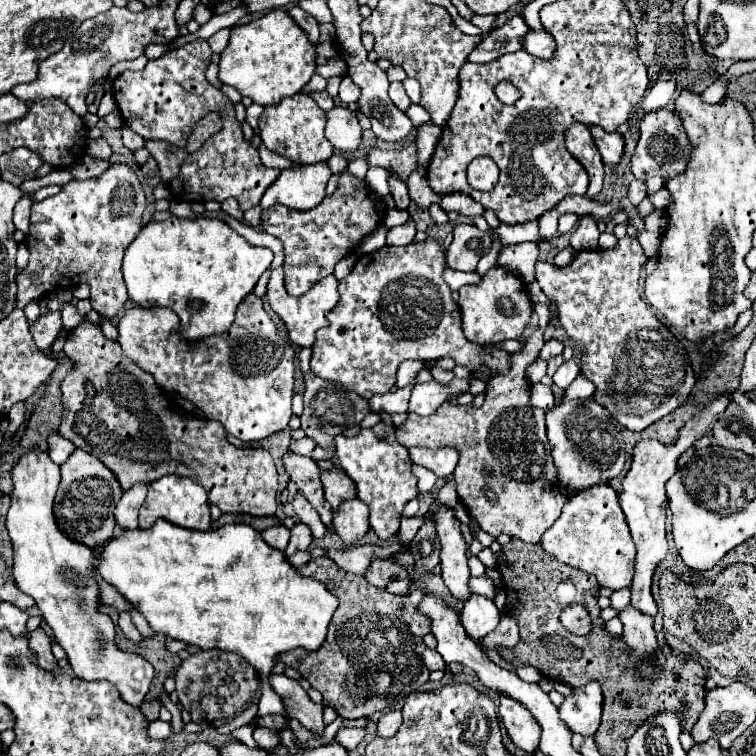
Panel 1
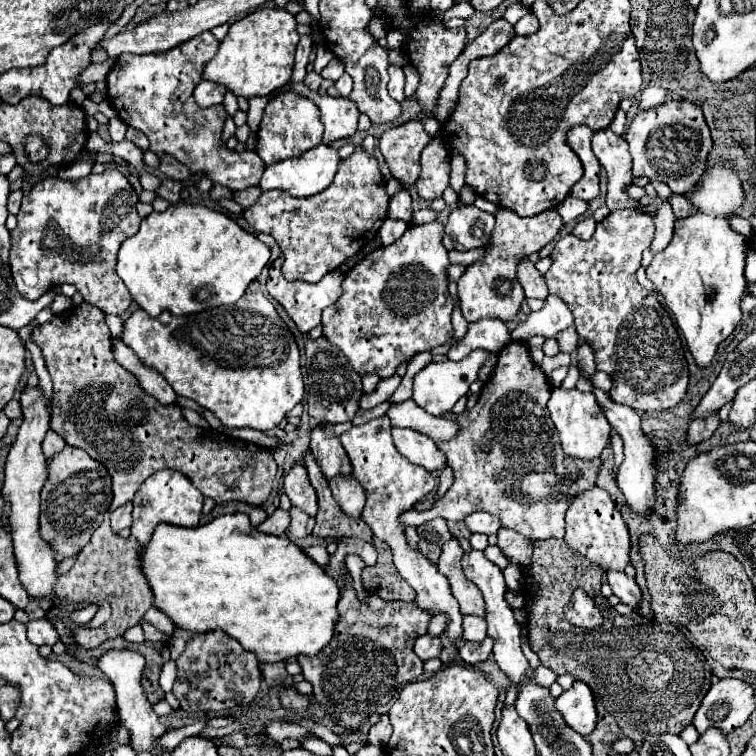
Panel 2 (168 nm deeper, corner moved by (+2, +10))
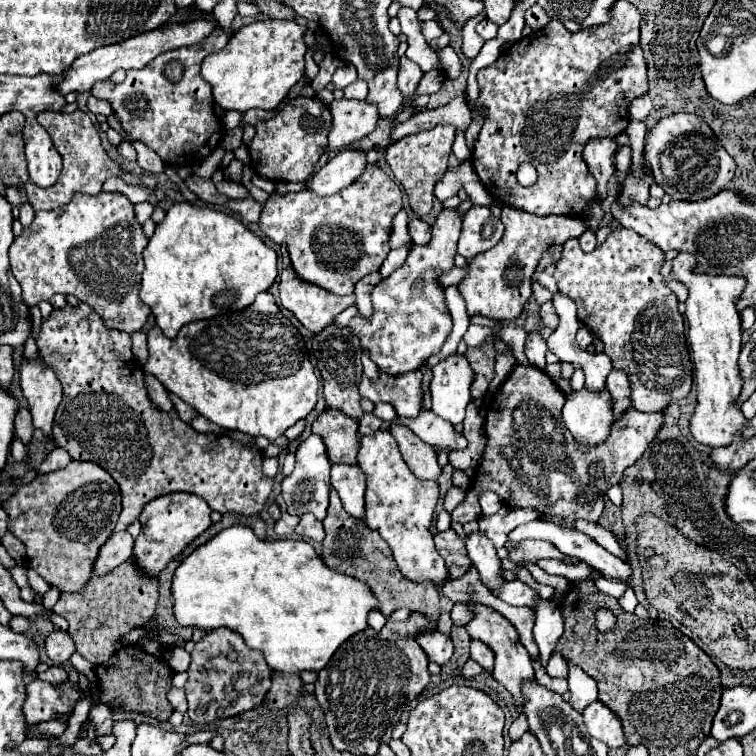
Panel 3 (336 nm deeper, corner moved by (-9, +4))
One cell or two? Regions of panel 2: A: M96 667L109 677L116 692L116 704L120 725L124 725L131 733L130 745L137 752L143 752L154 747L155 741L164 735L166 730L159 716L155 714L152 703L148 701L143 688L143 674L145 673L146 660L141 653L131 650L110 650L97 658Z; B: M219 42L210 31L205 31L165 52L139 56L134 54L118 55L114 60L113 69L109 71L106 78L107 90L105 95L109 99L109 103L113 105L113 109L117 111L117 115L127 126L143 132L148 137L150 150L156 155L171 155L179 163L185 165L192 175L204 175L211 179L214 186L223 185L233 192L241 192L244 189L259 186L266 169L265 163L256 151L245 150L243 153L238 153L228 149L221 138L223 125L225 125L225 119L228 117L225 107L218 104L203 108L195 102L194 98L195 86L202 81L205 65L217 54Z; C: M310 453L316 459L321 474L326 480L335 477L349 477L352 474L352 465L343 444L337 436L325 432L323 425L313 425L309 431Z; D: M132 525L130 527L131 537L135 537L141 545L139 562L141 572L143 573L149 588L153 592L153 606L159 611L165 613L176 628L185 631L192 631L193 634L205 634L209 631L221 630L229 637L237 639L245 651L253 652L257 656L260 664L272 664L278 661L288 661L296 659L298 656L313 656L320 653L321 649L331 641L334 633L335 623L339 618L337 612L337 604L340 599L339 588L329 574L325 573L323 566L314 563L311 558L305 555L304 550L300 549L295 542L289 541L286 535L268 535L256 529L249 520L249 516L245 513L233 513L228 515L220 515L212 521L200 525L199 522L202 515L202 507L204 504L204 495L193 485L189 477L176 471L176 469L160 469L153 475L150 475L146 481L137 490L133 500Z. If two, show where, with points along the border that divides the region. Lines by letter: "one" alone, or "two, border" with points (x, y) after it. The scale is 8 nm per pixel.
A: one
B: one
C: one
D: two, border (199, 525), (181, 526), (162, 521), (152, 530), (149, 539), (141, 546)

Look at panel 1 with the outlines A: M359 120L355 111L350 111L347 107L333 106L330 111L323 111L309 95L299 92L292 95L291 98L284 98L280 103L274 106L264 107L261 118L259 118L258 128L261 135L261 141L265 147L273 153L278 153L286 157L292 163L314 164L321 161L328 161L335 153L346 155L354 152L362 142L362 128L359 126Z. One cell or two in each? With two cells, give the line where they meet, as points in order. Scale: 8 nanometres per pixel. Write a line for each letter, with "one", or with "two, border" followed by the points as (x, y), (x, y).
A: two, border (326, 112), (323, 132), (335, 152)

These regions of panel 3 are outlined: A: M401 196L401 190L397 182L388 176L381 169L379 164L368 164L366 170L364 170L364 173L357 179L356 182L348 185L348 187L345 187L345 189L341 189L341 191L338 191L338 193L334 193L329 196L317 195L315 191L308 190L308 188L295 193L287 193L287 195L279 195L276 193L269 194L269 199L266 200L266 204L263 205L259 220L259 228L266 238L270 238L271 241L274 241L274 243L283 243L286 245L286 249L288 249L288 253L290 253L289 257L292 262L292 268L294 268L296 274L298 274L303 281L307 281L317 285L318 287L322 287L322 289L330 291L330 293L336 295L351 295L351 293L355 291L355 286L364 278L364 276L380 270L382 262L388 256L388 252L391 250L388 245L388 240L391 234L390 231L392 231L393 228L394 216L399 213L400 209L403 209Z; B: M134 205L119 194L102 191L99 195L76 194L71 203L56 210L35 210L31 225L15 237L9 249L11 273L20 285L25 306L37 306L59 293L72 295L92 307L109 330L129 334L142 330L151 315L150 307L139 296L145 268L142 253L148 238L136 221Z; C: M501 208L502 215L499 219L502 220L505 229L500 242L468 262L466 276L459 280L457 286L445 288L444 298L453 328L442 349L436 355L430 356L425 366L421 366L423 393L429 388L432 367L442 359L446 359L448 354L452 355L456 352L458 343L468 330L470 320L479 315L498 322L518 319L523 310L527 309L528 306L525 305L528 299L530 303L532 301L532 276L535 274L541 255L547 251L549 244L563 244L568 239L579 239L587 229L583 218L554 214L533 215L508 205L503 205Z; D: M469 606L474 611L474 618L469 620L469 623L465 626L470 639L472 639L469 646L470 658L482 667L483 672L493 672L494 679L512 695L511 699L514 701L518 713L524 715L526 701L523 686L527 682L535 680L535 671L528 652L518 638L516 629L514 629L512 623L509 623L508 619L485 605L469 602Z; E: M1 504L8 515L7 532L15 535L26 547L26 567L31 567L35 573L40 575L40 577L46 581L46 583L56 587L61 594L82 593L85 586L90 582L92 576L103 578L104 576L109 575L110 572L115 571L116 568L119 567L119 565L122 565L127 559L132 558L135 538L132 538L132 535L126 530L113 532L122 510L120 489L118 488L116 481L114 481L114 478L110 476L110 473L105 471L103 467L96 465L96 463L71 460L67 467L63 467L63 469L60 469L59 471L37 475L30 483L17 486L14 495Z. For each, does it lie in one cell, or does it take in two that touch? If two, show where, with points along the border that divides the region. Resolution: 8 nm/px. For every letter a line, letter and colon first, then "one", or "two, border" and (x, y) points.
A: one
B: one
C: two, border (457, 286), (457, 290), (464, 301), (466, 312), (472, 318)
D: two, border (472, 640), (481, 641), (491, 651), (494, 660), (492, 664), (493, 671)
E: two, border (113, 532), (99, 547), (95, 561), (92, 564), (91, 573), (93, 575)

